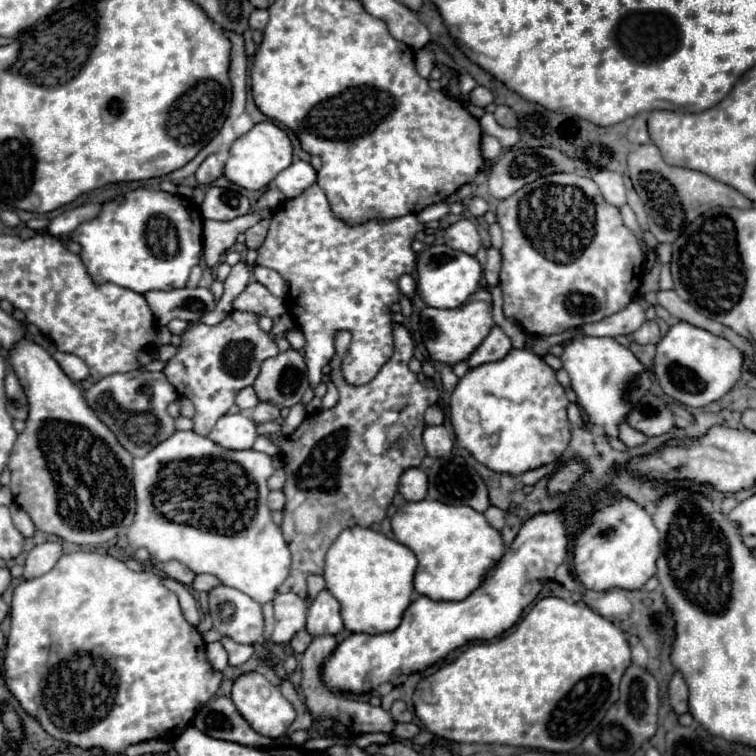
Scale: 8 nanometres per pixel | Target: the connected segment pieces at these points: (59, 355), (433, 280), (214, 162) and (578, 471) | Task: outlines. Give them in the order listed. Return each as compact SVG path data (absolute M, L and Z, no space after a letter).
M56 351L56 353L54 353L54 359L56 359L56 363L62 367L62 371L64 371L72 381L84 381L84 379L88 377L88 373L90 373L88 365L86 365L80 357L76 357L76 355L72 355L72 353Z
M432 245L418 255L418 265L416 265L418 295L428 307L440 307L440 309L460 307L478 289L480 277L482 277L482 267L476 261L476 257L464 255L462 251L454 251L448 245Z
M210 155L210 157L206 157L204 163L198 167L198 171L196 171L196 181L198 181L200 185L210 185L212 181L216 181L216 179L222 175L222 169L224 169L222 161L220 161L216 155Z
M574 461L564 463L554 473L554 477L550 477L550 483L548 483L550 493L568 493L572 489L572 485L576 483L576 479L582 475L582 471L584 471L582 463L574 463Z

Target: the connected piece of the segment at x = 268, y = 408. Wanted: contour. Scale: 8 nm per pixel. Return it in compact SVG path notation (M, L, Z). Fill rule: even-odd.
M258 403L258 407L252 409L250 417L256 419L256 423L274 421L274 419L280 419L280 409L276 405L272 405L272 403Z

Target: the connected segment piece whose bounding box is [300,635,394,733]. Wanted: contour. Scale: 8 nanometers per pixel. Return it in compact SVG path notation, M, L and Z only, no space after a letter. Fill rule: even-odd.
M324 635L324 637L316 637L310 647L304 651L302 655L302 695L306 701L306 707L310 711L310 715L314 717L314 721L324 721L324 719L334 719L346 727L350 727L354 733L392 733L394 729L394 719L390 717L388 711L384 711L382 707L374 707L370 703L360 703L360 701L352 701L346 699L344 693L340 691L332 691L330 687L326 687L326 683L322 681L322 665L326 661L326 657L336 649L338 641L332 635Z

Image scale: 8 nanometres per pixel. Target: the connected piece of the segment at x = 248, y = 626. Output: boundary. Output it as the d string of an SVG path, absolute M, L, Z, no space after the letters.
M218 585L210 589L208 611L214 629L236 643L252 645L262 637L264 631L262 605L234 587Z

